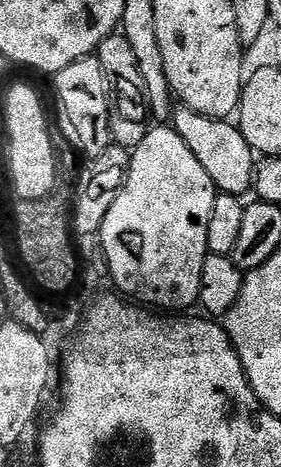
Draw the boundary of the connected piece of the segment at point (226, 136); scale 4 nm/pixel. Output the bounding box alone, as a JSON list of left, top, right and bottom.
[171,105,255,197]

